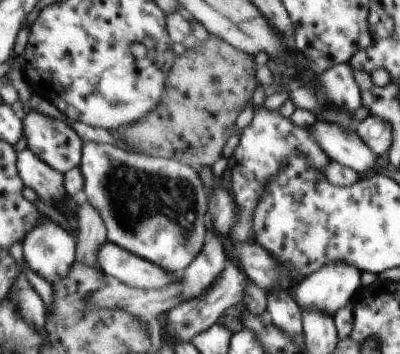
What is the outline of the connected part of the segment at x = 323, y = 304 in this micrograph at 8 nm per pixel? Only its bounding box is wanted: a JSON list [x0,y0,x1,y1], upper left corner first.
[293,262,363,316]

